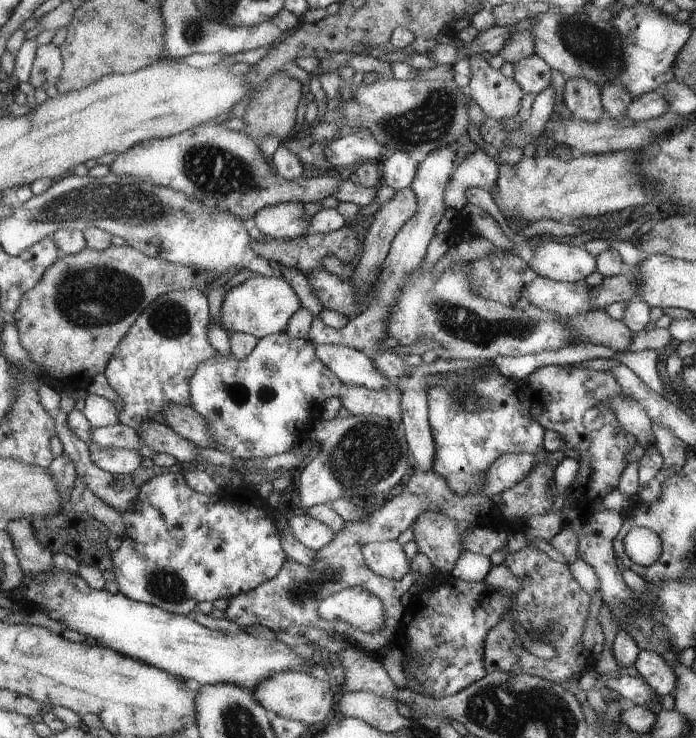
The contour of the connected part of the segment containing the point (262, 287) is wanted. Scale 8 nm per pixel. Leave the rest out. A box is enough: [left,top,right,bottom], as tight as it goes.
[221,275,301,340]

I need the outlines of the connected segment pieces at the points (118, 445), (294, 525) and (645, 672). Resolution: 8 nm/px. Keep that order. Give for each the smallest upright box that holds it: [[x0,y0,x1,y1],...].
[[89,423,143,451],[287,515,336,553],[635,650,677,696]]

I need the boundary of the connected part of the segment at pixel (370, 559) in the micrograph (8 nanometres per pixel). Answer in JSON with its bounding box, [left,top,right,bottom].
[361,539,411,582]

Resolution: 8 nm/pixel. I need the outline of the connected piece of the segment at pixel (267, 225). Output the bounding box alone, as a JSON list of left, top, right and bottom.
[250,203,314,240]

